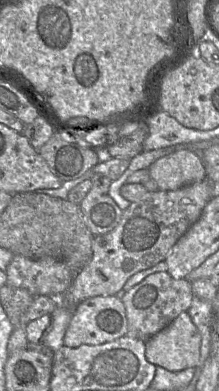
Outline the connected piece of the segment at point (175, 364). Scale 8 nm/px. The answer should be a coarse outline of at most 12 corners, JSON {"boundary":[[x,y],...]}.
{"boundary":[[187,311],[145,342],[168,371],[202,368],[201,336]]}

